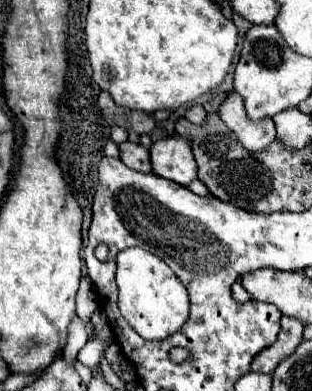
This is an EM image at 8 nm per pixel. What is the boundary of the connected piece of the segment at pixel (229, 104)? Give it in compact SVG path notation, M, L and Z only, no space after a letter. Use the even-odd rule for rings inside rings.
M233 91L219 107L221 121L237 135L237 141L251 153L267 149L275 141L275 125L267 117L265 121L251 121L245 115L243 99Z

